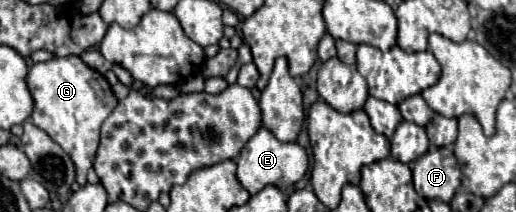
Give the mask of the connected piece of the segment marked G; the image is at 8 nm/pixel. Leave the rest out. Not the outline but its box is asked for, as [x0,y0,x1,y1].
[27,57,119,187]

